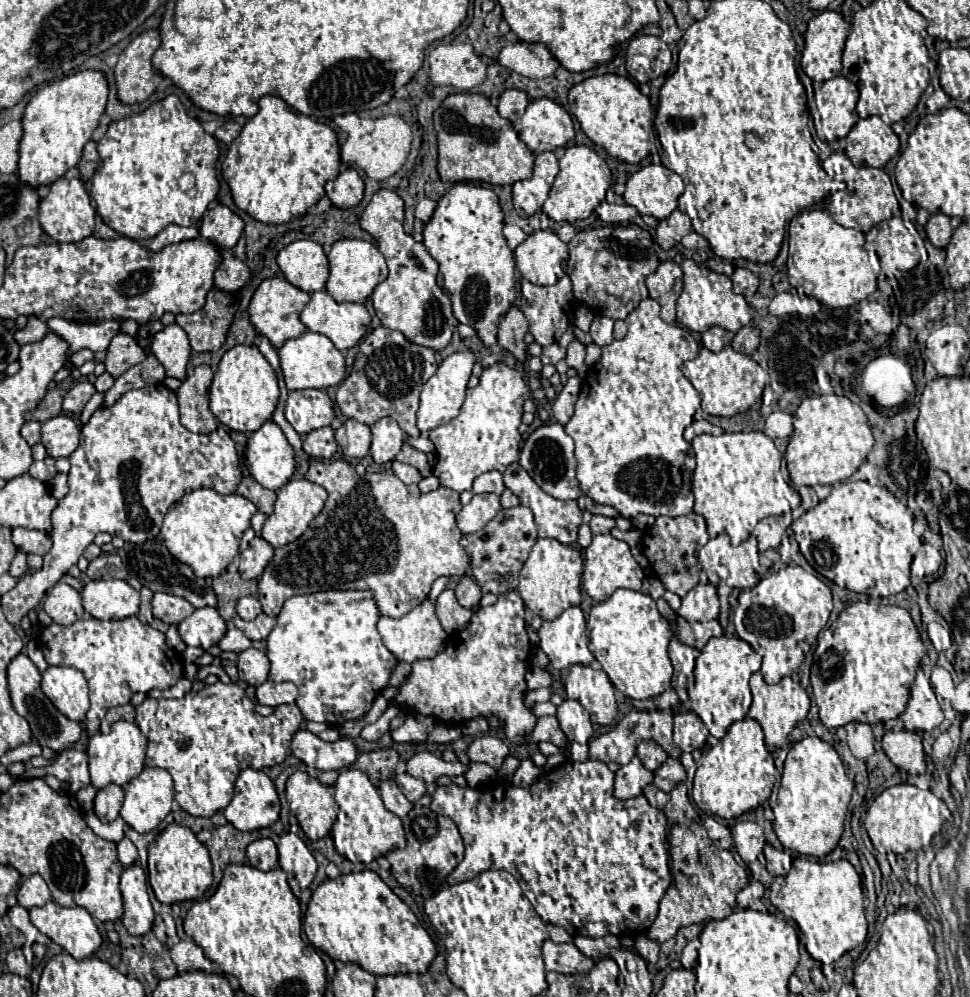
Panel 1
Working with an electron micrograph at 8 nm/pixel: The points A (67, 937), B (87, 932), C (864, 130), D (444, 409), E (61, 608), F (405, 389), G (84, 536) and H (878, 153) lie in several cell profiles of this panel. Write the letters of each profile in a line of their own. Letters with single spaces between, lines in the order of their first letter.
A B
C H
D
E
F
G

